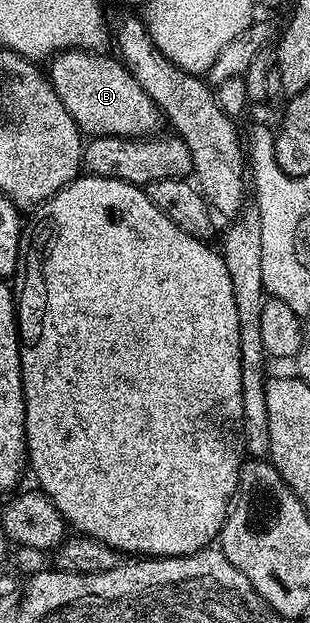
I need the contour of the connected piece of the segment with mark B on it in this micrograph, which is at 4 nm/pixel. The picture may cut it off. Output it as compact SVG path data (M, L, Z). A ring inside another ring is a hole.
M71 48L68 52L56 53L48 61L47 75L55 94L59 94L59 102L63 102L67 114L71 114L71 118L86 137L132 136L140 138L154 135L158 131L157 123L162 123L163 120L156 102L147 95L143 86L139 86L139 82L135 82L135 78L116 55L105 55L104 51L83 52L80 48Z

